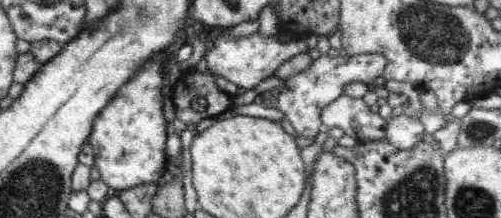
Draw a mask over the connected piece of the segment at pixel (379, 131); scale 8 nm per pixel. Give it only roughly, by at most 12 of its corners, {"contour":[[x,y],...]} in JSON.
{"contour":[[346,94],[321,111],[325,128],[359,144],[385,138],[386,119]]}

